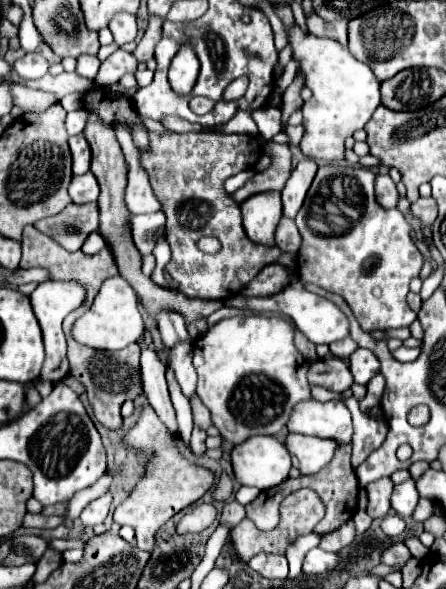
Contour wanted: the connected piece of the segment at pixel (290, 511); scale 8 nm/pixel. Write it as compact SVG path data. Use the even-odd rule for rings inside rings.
M300 489L287 496L280 505L280 522L278 527L274 527L272 531L264 533L260 531L250 519L244 519L238 523L238 527L234 527L232 531L232 541L234 541L234 549L238 551L238 555L242 557L242 561L250 561L254 555L258 553L276 553L276 555L284 555L286 547L290 543L294 543L300 535L308 535L314 531L314 525L324 517L324 505L320 503L318 495L312 489Z

